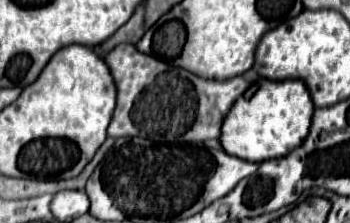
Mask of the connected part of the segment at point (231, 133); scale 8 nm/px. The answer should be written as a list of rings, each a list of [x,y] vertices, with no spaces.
[[[258,79],[256,85],[234,103],[226,123],[222,123],[220,145],[228,155],[262,163],[268,159],[284,157],[292,149],[300,147],[308,135],[314,105],[310,93],[302,81],[268,81]]]

